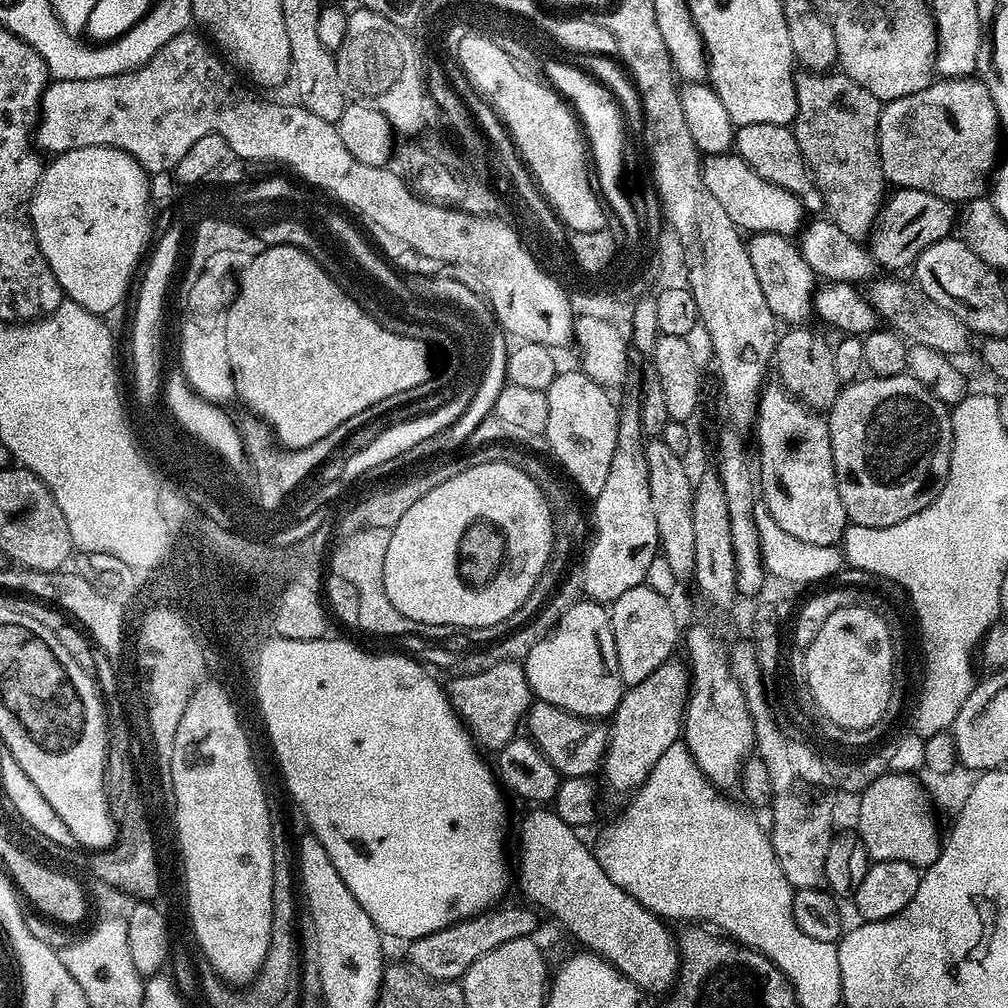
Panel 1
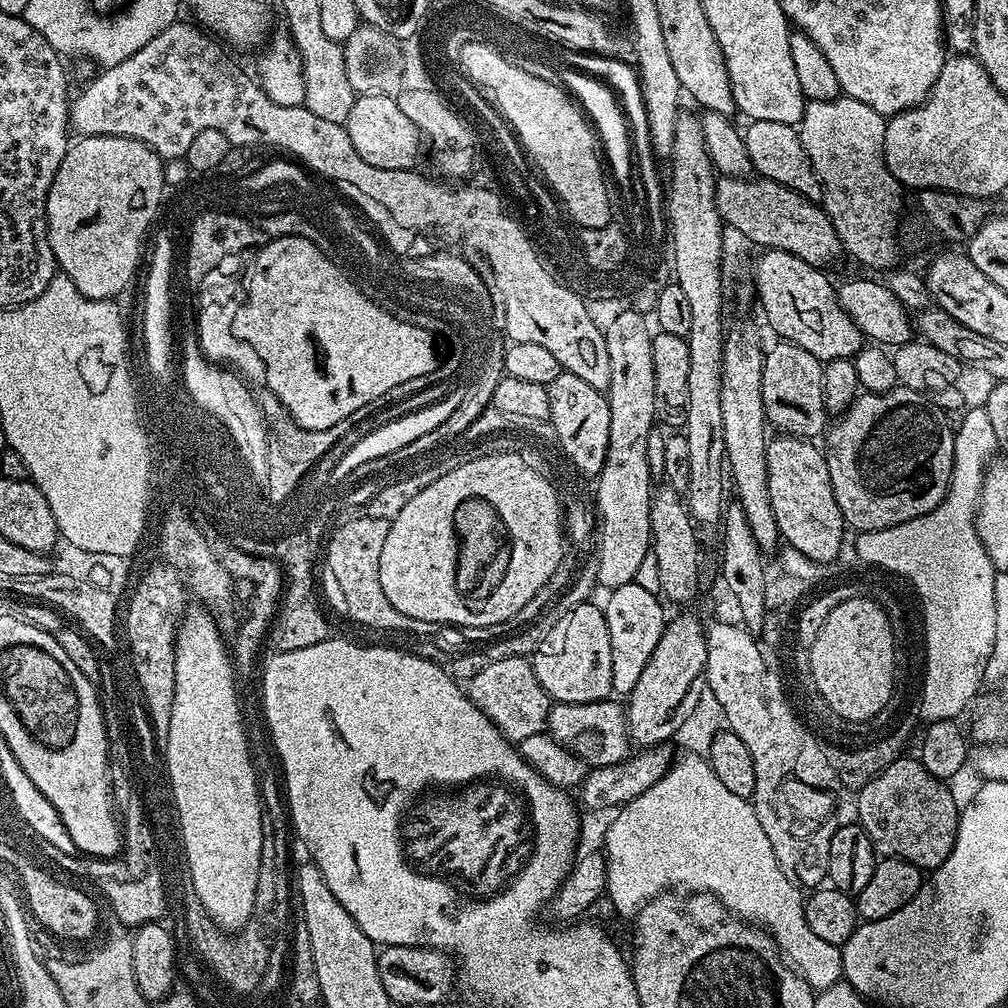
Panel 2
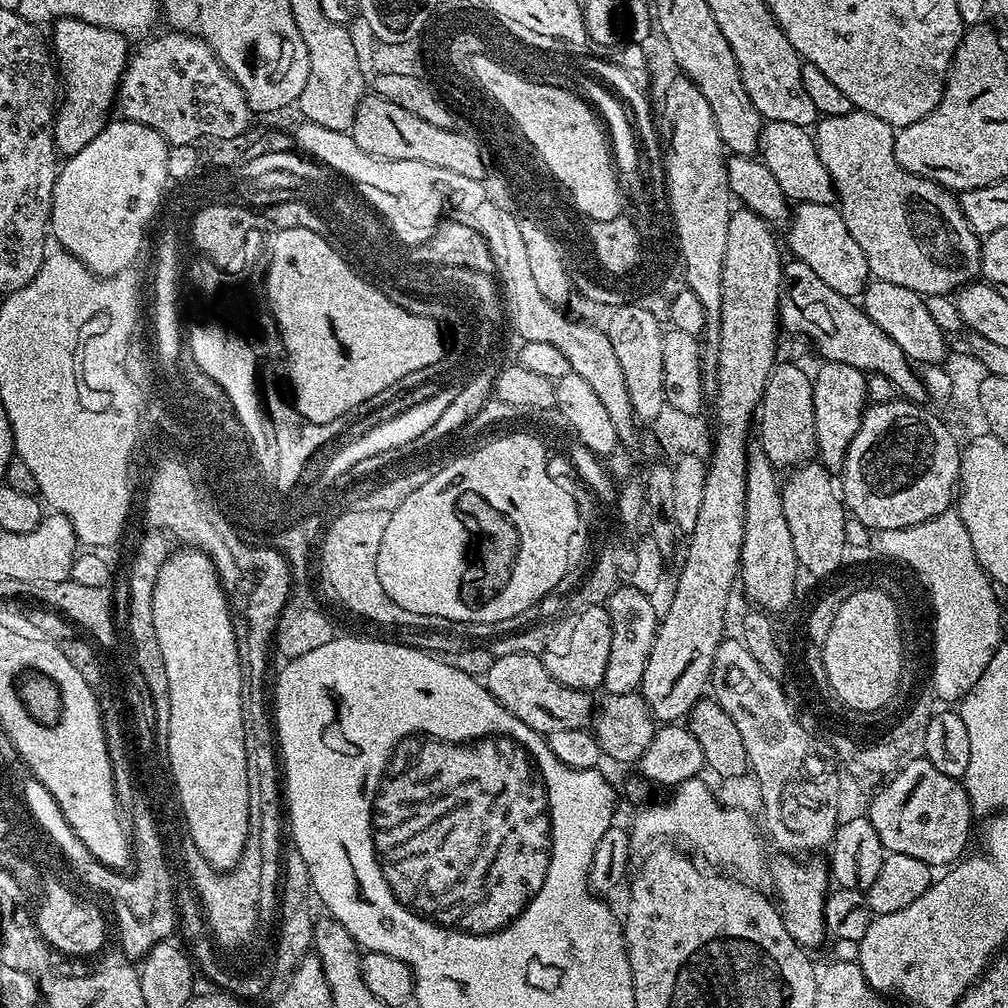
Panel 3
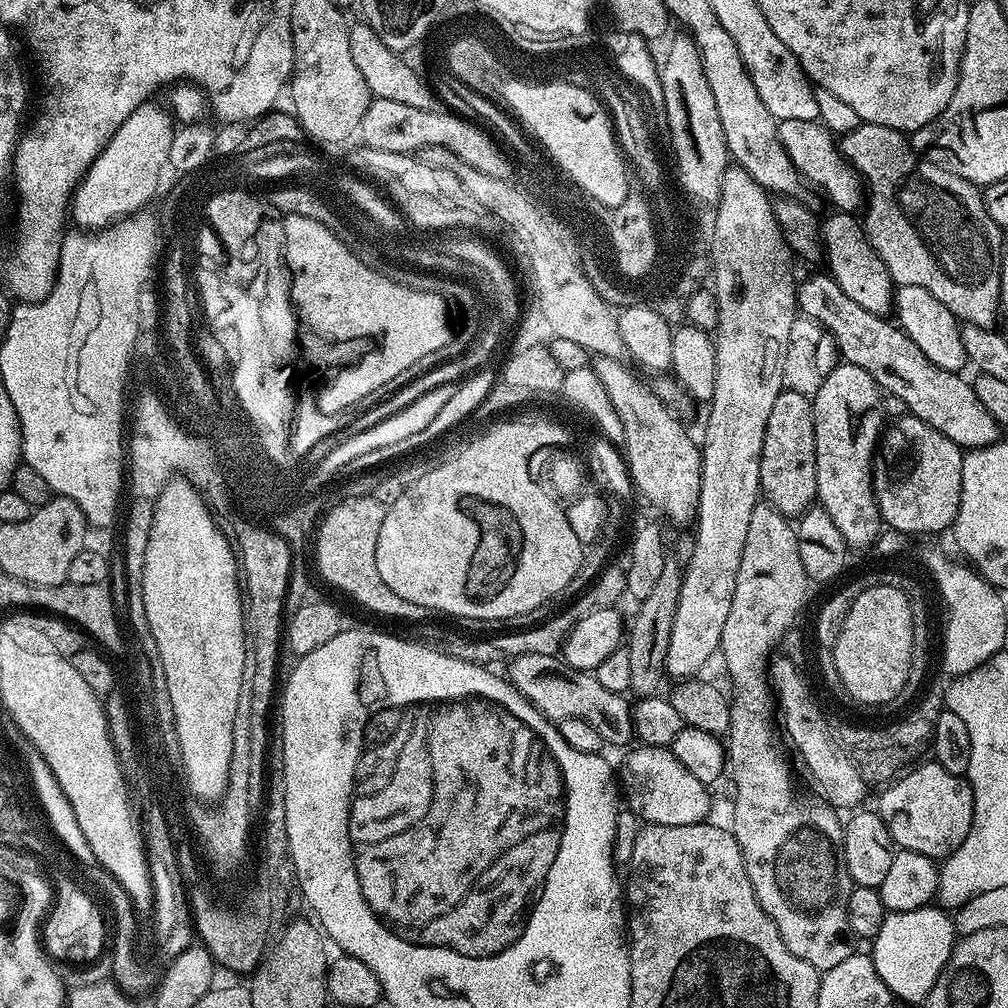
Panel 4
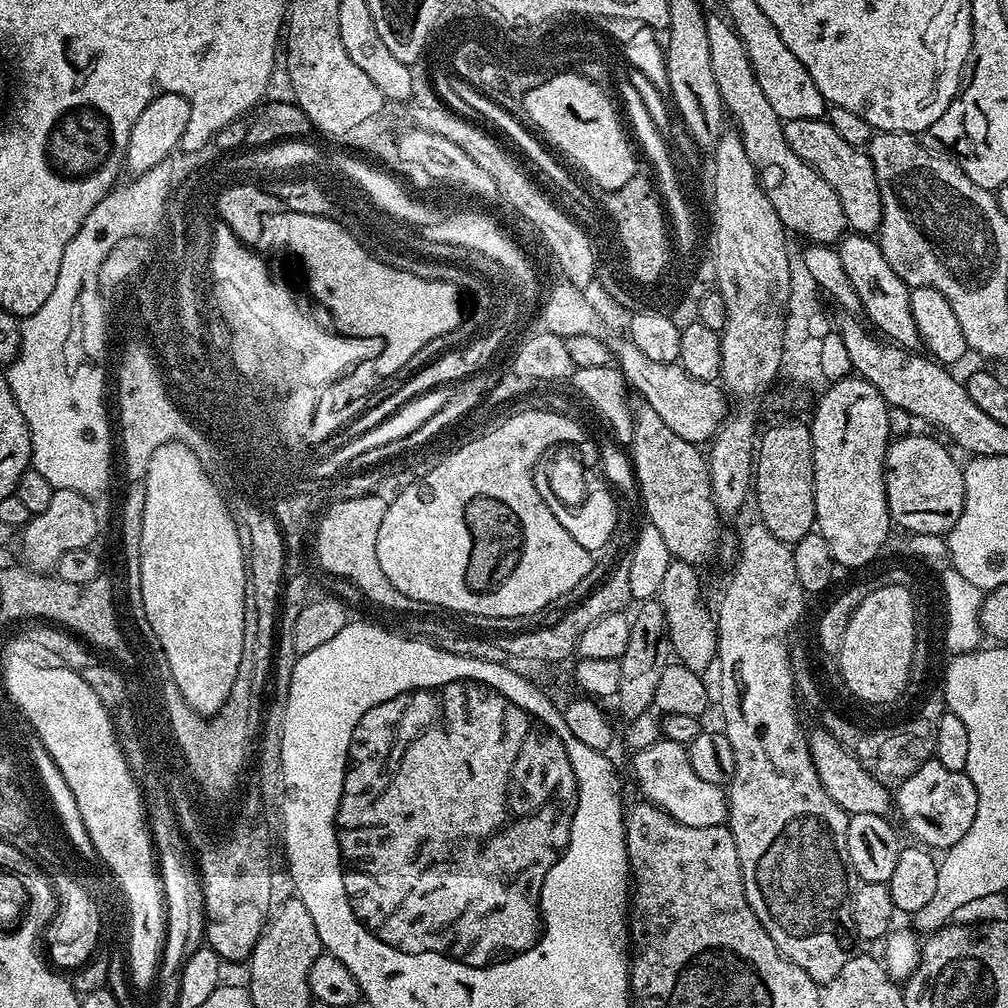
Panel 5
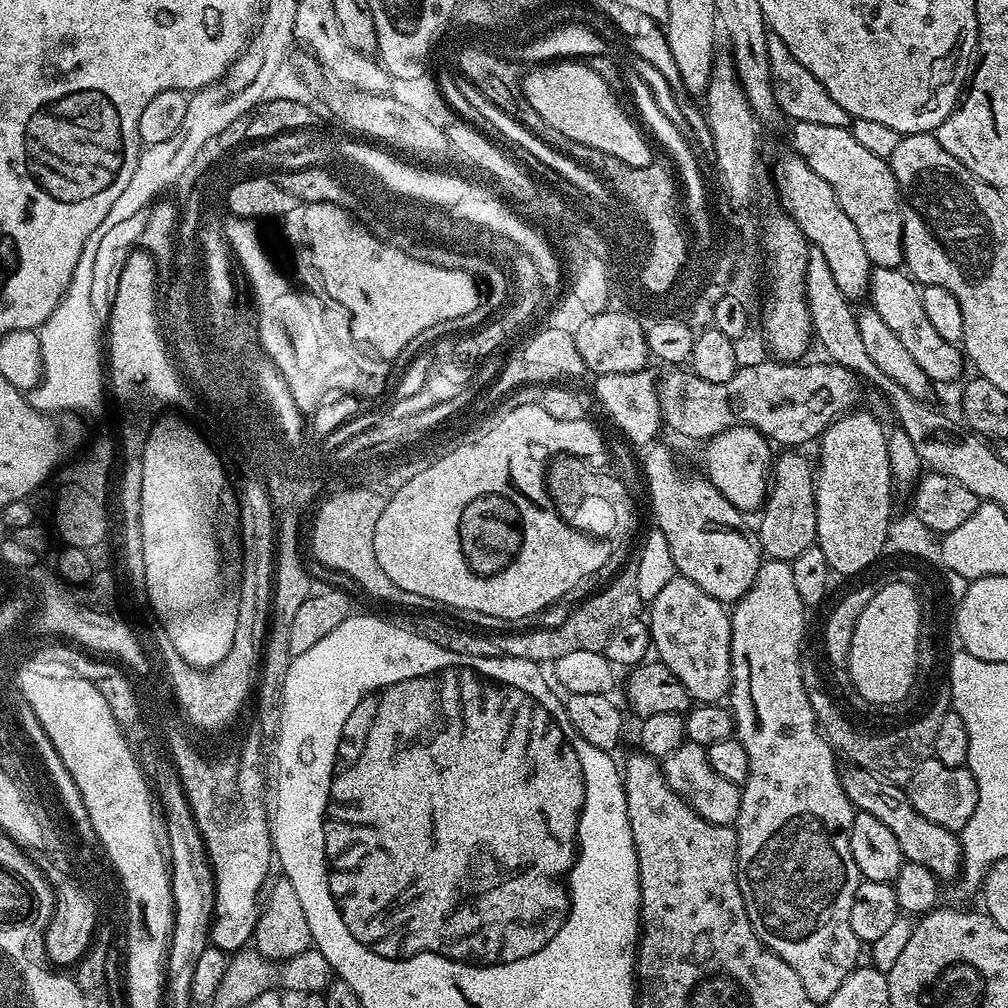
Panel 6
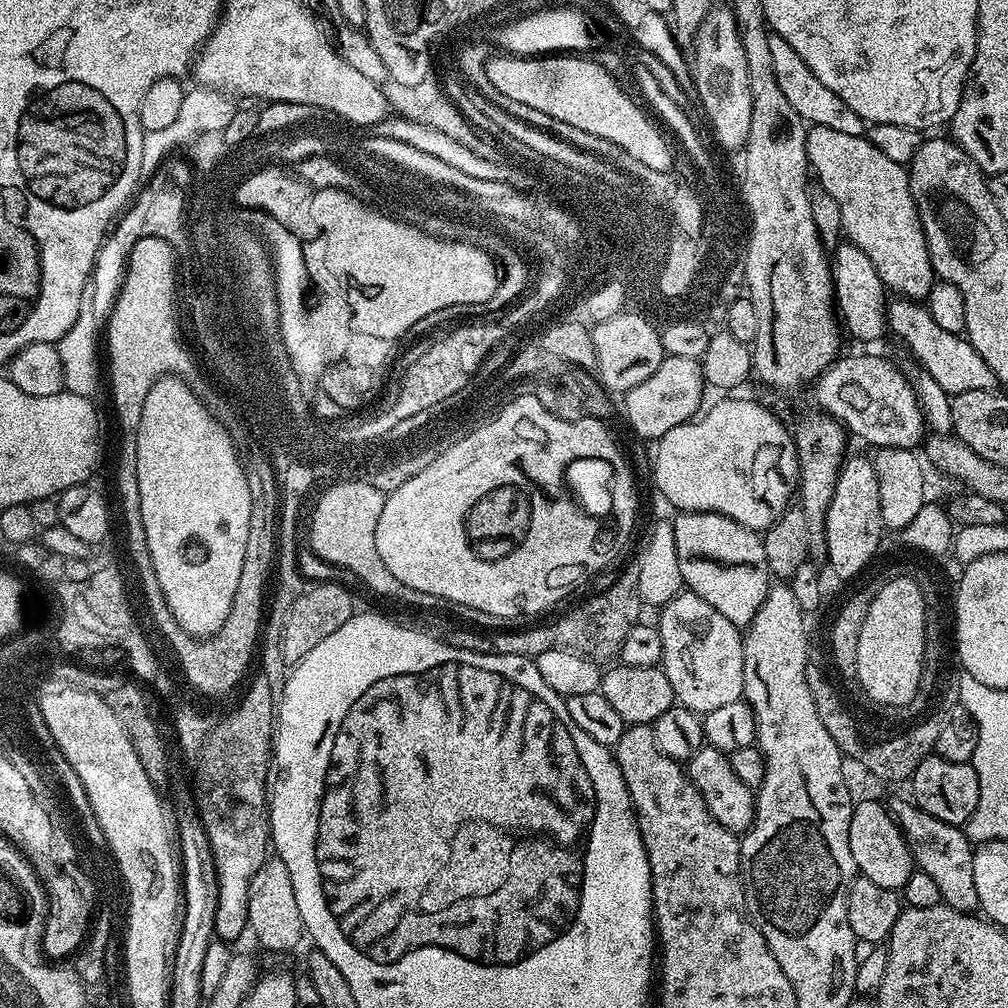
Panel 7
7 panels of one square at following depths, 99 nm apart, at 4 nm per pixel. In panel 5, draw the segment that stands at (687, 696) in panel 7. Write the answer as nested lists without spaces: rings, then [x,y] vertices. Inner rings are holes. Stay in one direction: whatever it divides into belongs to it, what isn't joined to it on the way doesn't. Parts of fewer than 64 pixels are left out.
[[[672,559],[670,566],[666,566],[666,575],[662,578],[662,586],[658,597],[659,604],[665,612],[665,626],[668,628],[668,642],[675,659],[685,664],[690,670],[704,674],[708,667],[713,667],[716,658],[716,622],[713,613],[708,612],[704,605],[704,596],[700,593],[700,576],[697,565],[687,564],[681,560]]]

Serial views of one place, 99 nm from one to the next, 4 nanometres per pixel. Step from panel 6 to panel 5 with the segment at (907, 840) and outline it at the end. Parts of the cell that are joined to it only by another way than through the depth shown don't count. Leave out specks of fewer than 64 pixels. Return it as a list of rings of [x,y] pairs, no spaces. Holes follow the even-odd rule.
[[[819,726],[813,728],[813,732],[811,729],[807,733],[810,758],[814,762],[814,770],[818,770],[818,778],[826,794],[830,794],[830,798],[834,798],[834,802],[838,802],[838,806],[842,806],[842,810],[849,816],[878,814],[885,818],[891,817],[894,812],[893,789],[870,775],[858,762],[856,755],[837,742],[825,728]]]

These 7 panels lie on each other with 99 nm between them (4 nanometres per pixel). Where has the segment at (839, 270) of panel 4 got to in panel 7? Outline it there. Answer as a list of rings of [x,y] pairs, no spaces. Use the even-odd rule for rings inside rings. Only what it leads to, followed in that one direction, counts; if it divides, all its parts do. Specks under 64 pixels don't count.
[[[893,299],[888,306],[888,328],[912,351],[915,363],[928,371],[950,397],[966,390],[993,390],[997,387],[994,370],[986,366],[982,354],[974,350],[972,343],[962,338],[961,333],[942,330],[942,326],[930,318],[927,307],[917,301]]]

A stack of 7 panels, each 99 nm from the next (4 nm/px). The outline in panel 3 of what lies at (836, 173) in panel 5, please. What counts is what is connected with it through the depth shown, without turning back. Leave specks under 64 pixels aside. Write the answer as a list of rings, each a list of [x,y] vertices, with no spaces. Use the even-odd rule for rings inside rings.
[[[767,121],[764,128],[760,131],[760,151],[759,155],[765,166],[769,168],[770,173],[774,174],[775,181],[782,186],[789,201],[799,202],[800,204],[836,204],[836,187],[818,156],[816,141],[813,133],[802,126],[794,126],[794,122],[774,122]]]

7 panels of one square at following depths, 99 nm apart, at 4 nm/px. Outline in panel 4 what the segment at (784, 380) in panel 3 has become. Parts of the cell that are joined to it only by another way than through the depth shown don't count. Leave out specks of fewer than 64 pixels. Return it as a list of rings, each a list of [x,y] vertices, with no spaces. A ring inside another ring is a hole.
[[[785,390],[774,398],[762,442],[759,482],[763,499],[786,517],[802,516],[813,503],[816,495],[816,443],[809,397]]]

